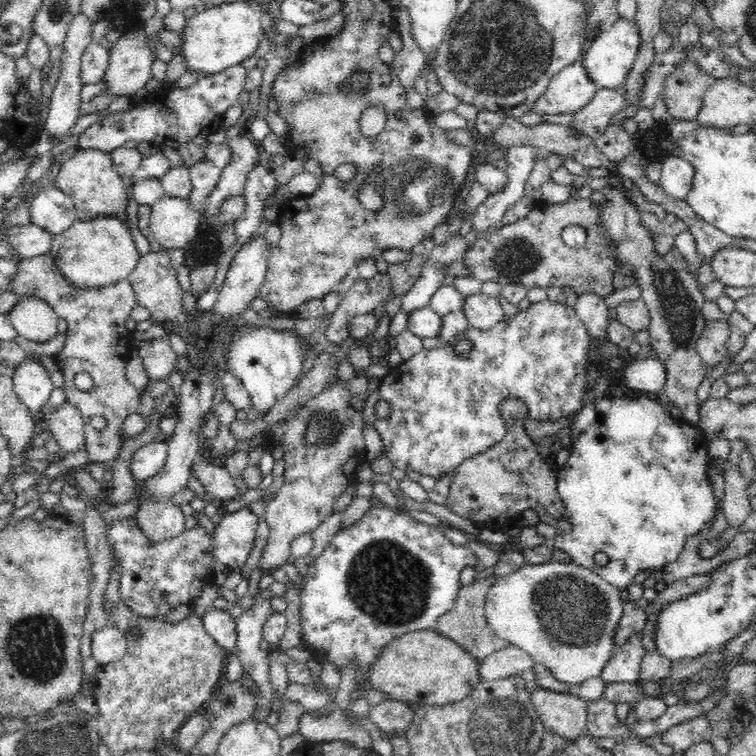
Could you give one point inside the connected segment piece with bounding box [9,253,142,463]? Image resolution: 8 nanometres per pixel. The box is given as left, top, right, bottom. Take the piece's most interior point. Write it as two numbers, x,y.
98,343

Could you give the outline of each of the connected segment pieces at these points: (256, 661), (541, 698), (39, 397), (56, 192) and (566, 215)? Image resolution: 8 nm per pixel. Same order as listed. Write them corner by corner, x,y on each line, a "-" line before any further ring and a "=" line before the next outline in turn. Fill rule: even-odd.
261,600
250,608
243,609
243,612
236,618
236,638
238,650
236,655
240,659
242,666
252,680
256,682
261,692
261,696
270,700
275,708
278,703
270,684
270,665
268,655
260,649
262,642
262,628
268,616
275,613
269,600
=
538,686
531,694
531,701
549,731
566,740
586,733
588,705
576,692
552,692
=
25,360
15,368
13,376
13,388
21,402
28,407
28,411
40,418
46,409
52,391
49,370
44,368
41,362
=
56,186
37,192
29,207
31,223
42,226
54,237
76,222
76,212
74,199
=
574,196
554,204
540,200
526,214
526,218
504,226
499,223
477,233
476,241
471,246
466,246
461,257
468,269
468,276
483,282
498,282
501,286
520,284
527,289
567,286
575,296
582,292
593,292
605,299
615,291
612,278
618,270
618,259
614,255
616,243
608,237
608,231
603,234
603,230
598,226
600,208
600,203
-
572,224
582,226
586,231
587,239
580,248
570,247
562,240
562,230

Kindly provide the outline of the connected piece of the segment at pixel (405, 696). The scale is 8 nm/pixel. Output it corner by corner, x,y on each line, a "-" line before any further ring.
414,630
382,648
376,662
364,674
370,688
384,691
388,698
409,704
444,706
466,698
480,683
480,661
454,639
435,630

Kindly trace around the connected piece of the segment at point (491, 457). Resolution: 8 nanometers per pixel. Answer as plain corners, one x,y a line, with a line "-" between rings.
508,398
499,407
507,426
502,442
458,466
445,505
458,516
490,528
518,523
522,512
540,504
544,508
552,508
552,514
559,519
566,507
556,489
558,470
548,466
548,460
540,456
537,444
524,429
524,422
529,418
526,403
520,398

